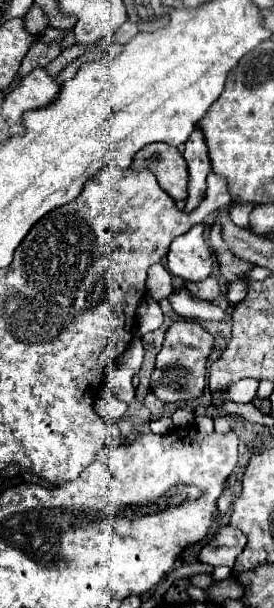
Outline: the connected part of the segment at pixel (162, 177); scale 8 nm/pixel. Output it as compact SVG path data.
M163 142L143 146L133 158L131 170L143 170L143 168L149 168L155 174L159 186L175 202L187 198L187 184L189 184L187 162L183 154L177 152L175 146L167 146Z

